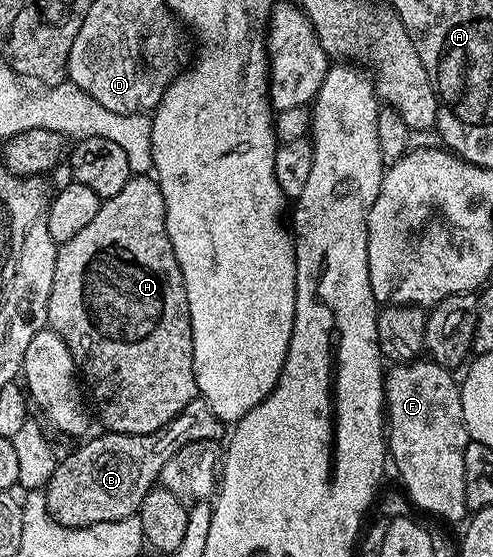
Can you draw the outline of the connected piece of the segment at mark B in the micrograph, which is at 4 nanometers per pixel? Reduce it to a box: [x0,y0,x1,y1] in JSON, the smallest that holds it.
[45,400,221,526]

